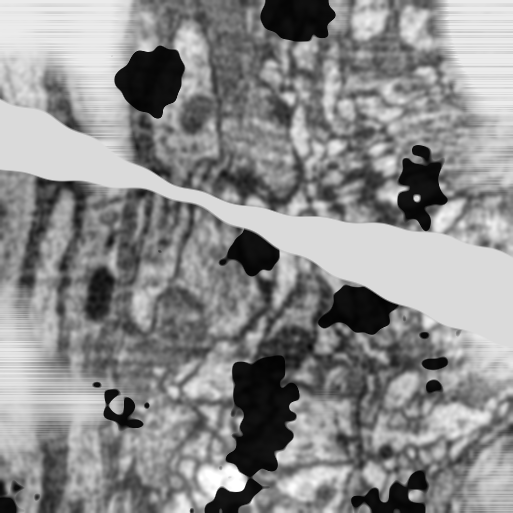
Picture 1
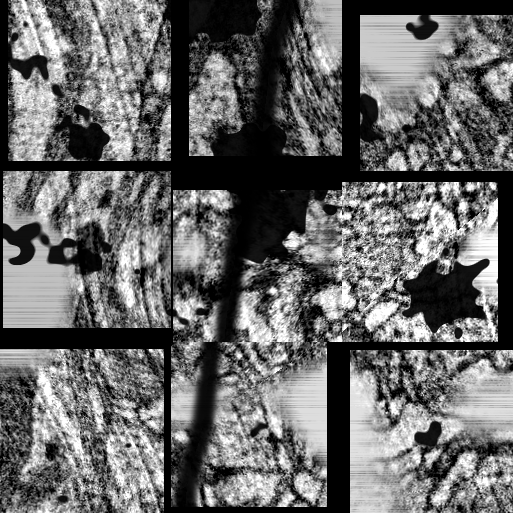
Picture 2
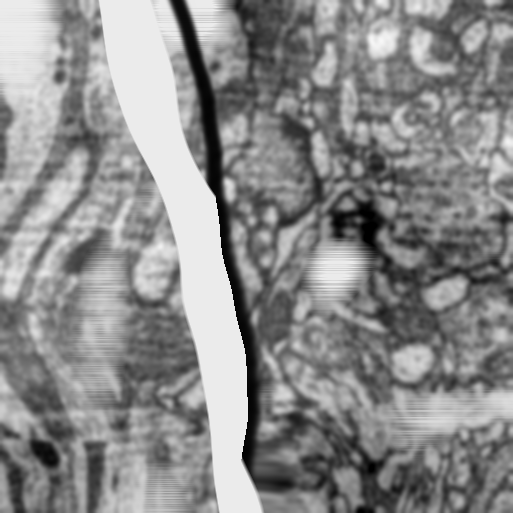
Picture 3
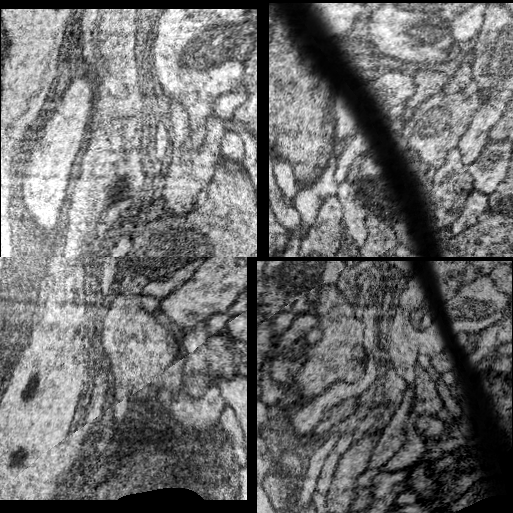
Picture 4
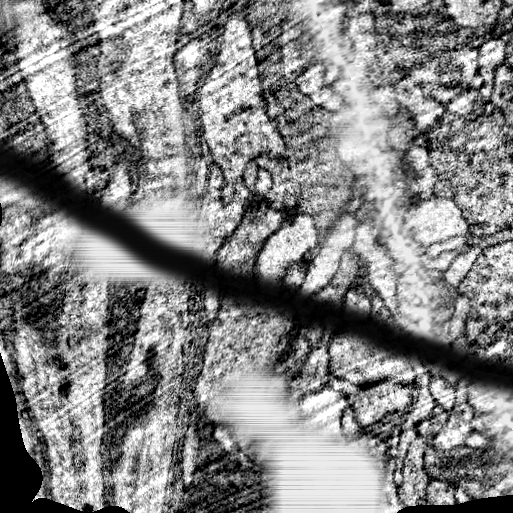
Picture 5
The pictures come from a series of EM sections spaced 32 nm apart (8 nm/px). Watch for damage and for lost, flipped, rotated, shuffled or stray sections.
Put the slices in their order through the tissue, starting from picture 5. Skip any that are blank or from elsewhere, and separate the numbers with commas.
5, 2, 1, 3, 4

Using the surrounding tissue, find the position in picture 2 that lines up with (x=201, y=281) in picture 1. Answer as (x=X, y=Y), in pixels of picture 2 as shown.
(x=162, y=318)

